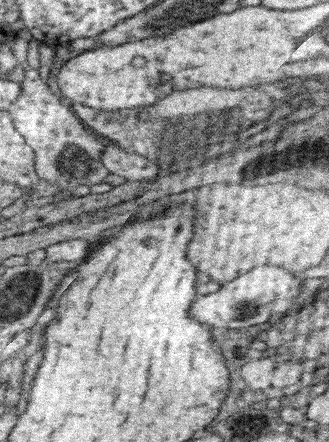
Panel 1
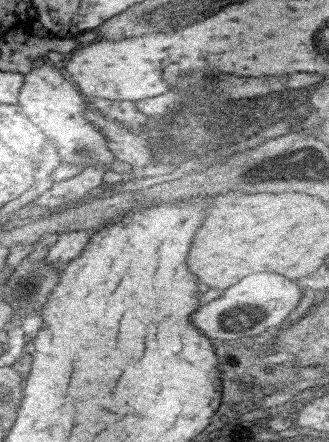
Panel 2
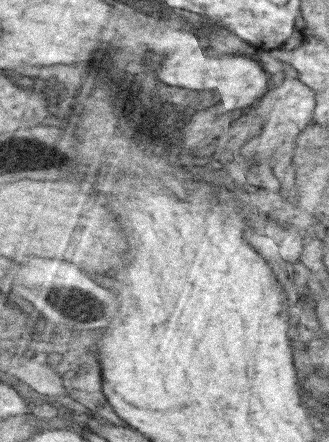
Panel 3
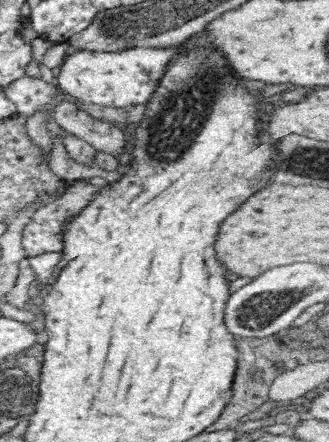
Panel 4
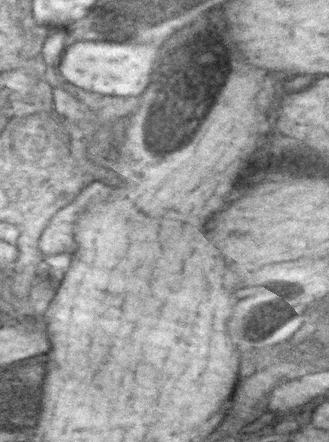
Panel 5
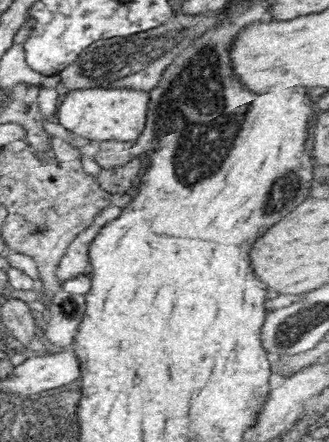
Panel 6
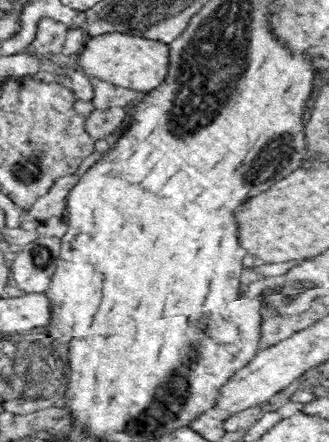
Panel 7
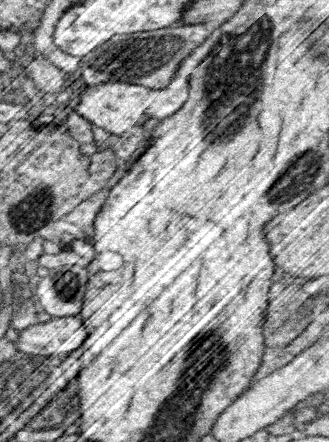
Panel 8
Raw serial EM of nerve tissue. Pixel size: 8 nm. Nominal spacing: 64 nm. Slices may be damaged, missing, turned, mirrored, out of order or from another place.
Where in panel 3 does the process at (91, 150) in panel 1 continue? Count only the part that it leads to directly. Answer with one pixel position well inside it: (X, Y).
(287, 108)

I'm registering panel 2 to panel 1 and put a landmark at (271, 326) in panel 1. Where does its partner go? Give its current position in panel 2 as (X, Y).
(260, 337)

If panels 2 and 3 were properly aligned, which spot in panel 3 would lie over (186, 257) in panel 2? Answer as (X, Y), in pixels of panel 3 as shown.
(137, 246)

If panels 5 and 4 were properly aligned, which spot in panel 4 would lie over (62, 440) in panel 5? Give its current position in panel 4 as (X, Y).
(62, 429)

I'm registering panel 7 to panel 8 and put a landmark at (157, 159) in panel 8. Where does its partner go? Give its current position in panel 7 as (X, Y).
(135, 137)

